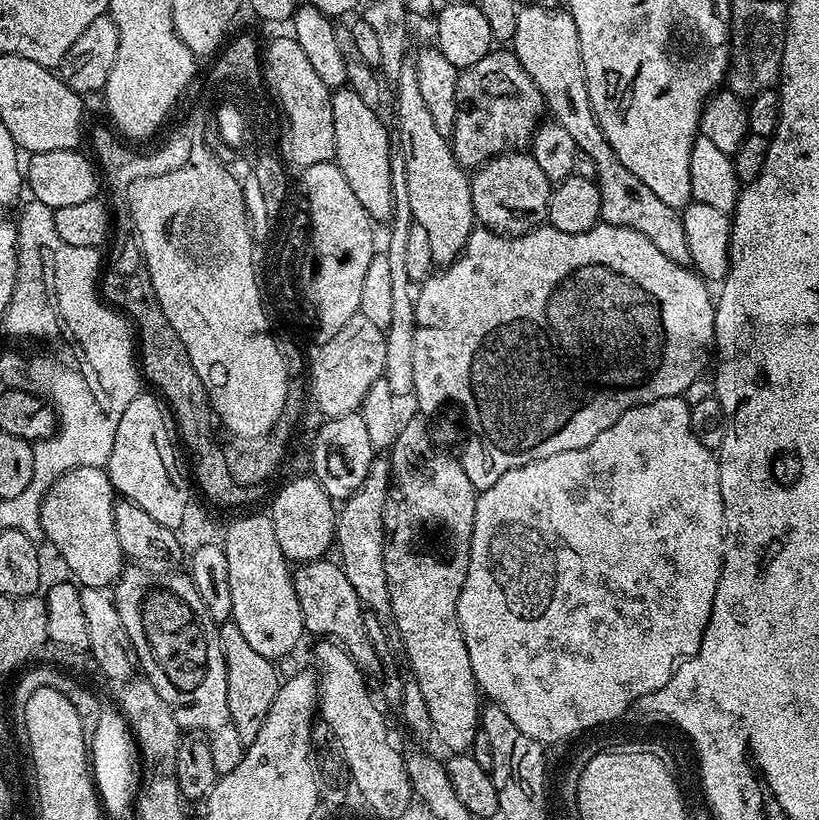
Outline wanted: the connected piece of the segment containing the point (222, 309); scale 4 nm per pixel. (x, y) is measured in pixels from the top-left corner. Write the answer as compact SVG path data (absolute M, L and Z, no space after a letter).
M200 159L197 164L190 165L185 172L174 173L174 178L156 179L153 174L146 175L145 180L140 180L128 192L128 212L132 215L131 227L138 237L140 253L144 256L144 261L150 274L150 282L154 286L154 294L162 306L162 314L174 326L178 338L182 338L182 346L186 346L186 354L202 382L204 392L208 396L215 419L219 423L231 426L234 434L243 434L243 436L257 436L263 434L264 428L275 426L278 418L282 414L282 406L286 402L288 393L289 374L287 364L283 361L283 355L280 353L281 345L278 340L268 333L270 321L268 314L264 310L264 297L260 291L260 286L250 282L250 270L248 269L248 233L249 227L242 226L242 210L240 208L240 196L238 192L241 187L238 185L237 177L230 174L229 169L223 165L218 166L214 162L206 162Z

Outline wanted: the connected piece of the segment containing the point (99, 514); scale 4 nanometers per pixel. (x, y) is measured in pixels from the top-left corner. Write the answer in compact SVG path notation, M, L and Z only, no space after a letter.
M78 466L62 474L40 504L40 521L44 540L56 547L57 554L72 571L71 579L77 585L85 588L112 588L119 580L126 567L126 557L122 546L118 546L118 530L114 530L114 489L104 468Z

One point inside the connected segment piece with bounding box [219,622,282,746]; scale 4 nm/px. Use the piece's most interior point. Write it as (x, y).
(251, 681)

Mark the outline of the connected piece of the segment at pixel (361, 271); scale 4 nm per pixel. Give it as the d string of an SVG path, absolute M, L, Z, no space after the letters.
M332 160L318 162L308 168L308 196L312 196L312 216L316 216L316 252L320 252L320 280L316 280L316 296L320 296L320 320L324 320L324 336L334 338L350 318L360 310L362 302L362 282L366 278L366 269L370 267L370 258L377 255L374 240L371 238L374 229L372 217L362 210L362 202L350 190L346 174Z

